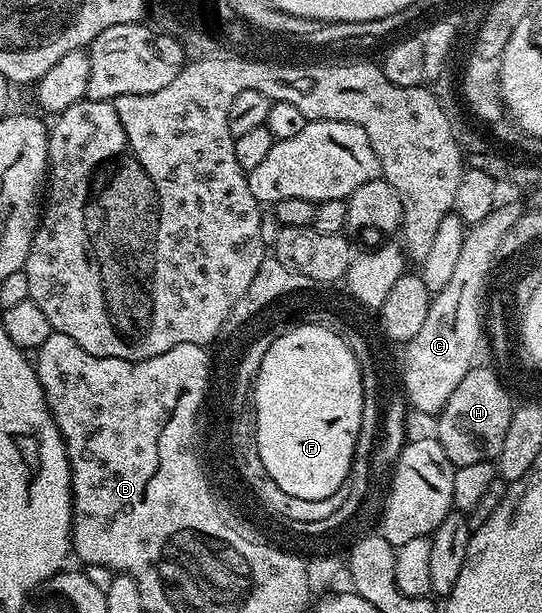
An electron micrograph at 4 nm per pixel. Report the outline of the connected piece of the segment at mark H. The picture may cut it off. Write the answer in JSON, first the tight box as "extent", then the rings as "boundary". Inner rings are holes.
{"extent":[436,366,516,466],"boundary":[[[475,366],[468,370],[468,374],[464,374],[460,386],[452,390],[452,398],[448,398],[448,402],[436,416],[436,438],[440,446],[444,446],[444,454],[448,454],[453,464],[472,466],[472,462],[497,461],[504,433],[508,431],[508,422],[512,422],[516,407],[509,395],[511,393],[507,385],[493,367]]]}

